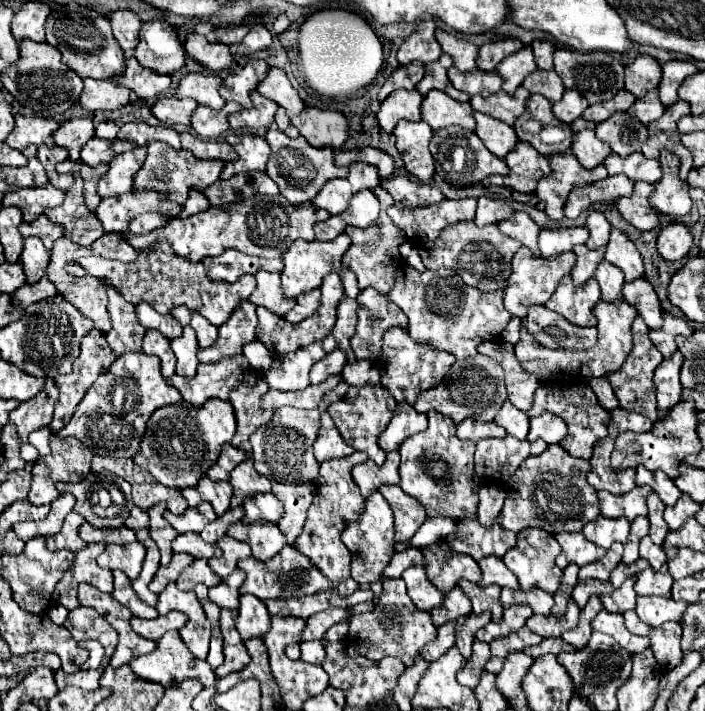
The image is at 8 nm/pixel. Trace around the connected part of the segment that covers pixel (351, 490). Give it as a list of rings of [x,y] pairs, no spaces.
[[[355,452],[353,456],[333,458],[333,460],[327,460],[321,464],[319,478],[313,482],[313,504],[307,512],[307,522],[305,522],[303,534],[295,542],[295,548],[301,554],[309,556],[311,562],[335,584],[351,578],[351,568],[349,568],[351,556],[347,552],[347,546],[341,540],[341,534],[343,534],[343,528],[351,520],[359,520],[359,516],[363,514],[365,498],[361,496],[359,488],[351,480],[351,468],[365,460],[367,460],[367,454]]]

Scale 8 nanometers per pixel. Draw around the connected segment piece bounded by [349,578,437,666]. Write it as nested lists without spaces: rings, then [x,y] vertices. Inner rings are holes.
[[[401,578],[383,580],[383,592],[375,604],[373,612],[361,612],[349,620],[349,642],[357,652],[369,660],[381,660],[385,656],[399,658],[405,666],[415,662],[421,648],[431,644],[437,636],[437,628],[431,622],[431,614],[419,610],[407,596],[405,582]]]

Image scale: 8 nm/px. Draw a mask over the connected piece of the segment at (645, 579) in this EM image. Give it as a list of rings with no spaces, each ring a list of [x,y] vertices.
[[[663,564],[663,568],[659,572],[655,572],[653,568],[639,572],[637,582],[635,582],[635,592],[639,596],[671,598],[671,586],[673,586],[673,578],[667,570],[667,564]]]

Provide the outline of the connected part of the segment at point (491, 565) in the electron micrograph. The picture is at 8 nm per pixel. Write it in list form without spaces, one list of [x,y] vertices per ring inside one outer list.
[[[487,556],[487,558],[479,560],[479,566],[481,566],[481,570],[483,570],[483,578],[479,580],[479,586],[497,584],[497,586],[501,586],[501,588],[519,590],[517,576],[503,564],[501,558],[497,558],[497,556]]]

